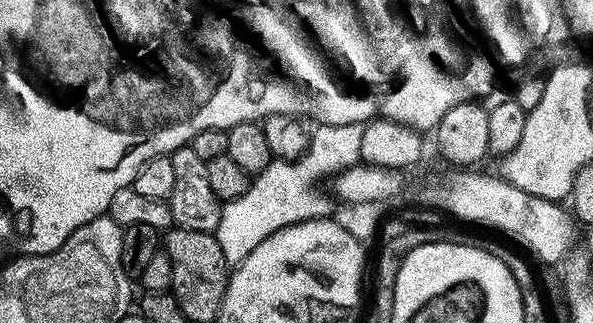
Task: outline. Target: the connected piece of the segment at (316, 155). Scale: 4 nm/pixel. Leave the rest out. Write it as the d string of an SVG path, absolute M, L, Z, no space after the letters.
M356 122L335 126L315 125L310 135L310 146L301 157L294 161L271 160L264 172L253 175L244 196L236 196L236 200L231 202L222 202L216 237L220 248L224 248L227 263L243 262L258 244L285 226L313 218L331 217L335 213L335 203L318 191L318 181L321 178L333 179L349 166L359 165L360 140L364 137L362 129Z

